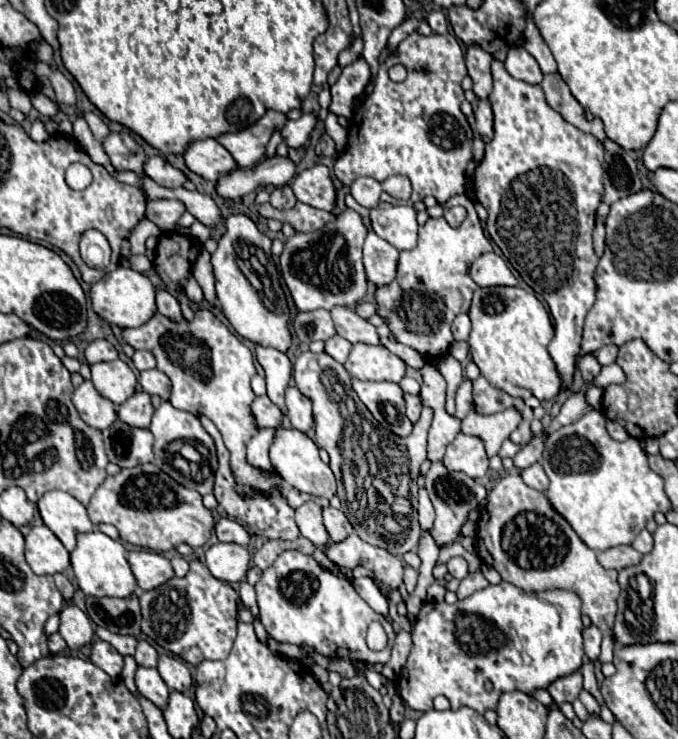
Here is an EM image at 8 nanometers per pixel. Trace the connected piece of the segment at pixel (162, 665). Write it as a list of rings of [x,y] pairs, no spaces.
[[[162,655],[158,661],[158,671],[164,679],[164,683],[172,691],[188,693],[192,687],[192,675],[188,664],[177,656]]]

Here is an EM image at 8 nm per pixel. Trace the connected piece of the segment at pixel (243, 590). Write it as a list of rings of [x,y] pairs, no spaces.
[[[242,581],[238,593],[240,593],[242,601],[246,603],[246,607],[250,609],[250,613],[252,613],[254,617],[258,617],[258,607],[256,607],[256,593],[254,593],[254,587],[252,587],[248,581]]]

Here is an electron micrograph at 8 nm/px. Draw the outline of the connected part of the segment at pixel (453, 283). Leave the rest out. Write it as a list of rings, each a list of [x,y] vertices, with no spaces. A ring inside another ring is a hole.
[[[458,195],[450,201],[466,207],[466,221],[454,229],[444,217],[428,219],[428,223],[420,227],[418,245],[412,251],[400,251],[396,279],[376,289],[378,315],[384,317],[396,341],[410,345],[426,355],[426,359],[436,359],[448,351],[452,343],[450,323],[458,311],[468,313],[472,293],[478,287],[470,277],[470,265],[482,253],[492,251],[492,243],[484,235],[472,201],[466,195]]]

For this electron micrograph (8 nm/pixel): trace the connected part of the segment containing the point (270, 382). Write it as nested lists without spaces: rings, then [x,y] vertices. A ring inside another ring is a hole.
[[[256,345],[256,359],[262,365],[264,373],[266,373],[266,389],[268,389],[268,397],[274,405],[278,405],[282,409],[282,413],[286,413],[286,405],[284,405],[284,391],[290,385],[290,361],[284,353],[272,349],[272,347],[262,347]]]

